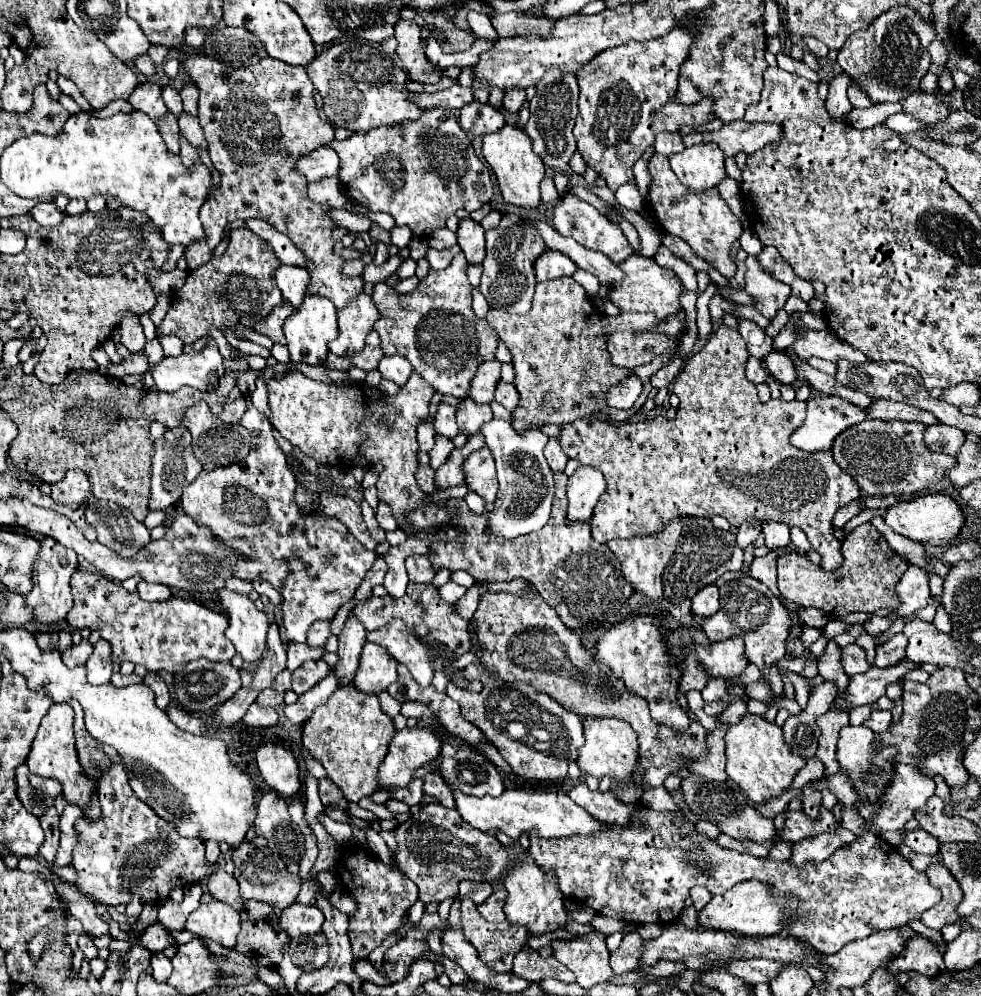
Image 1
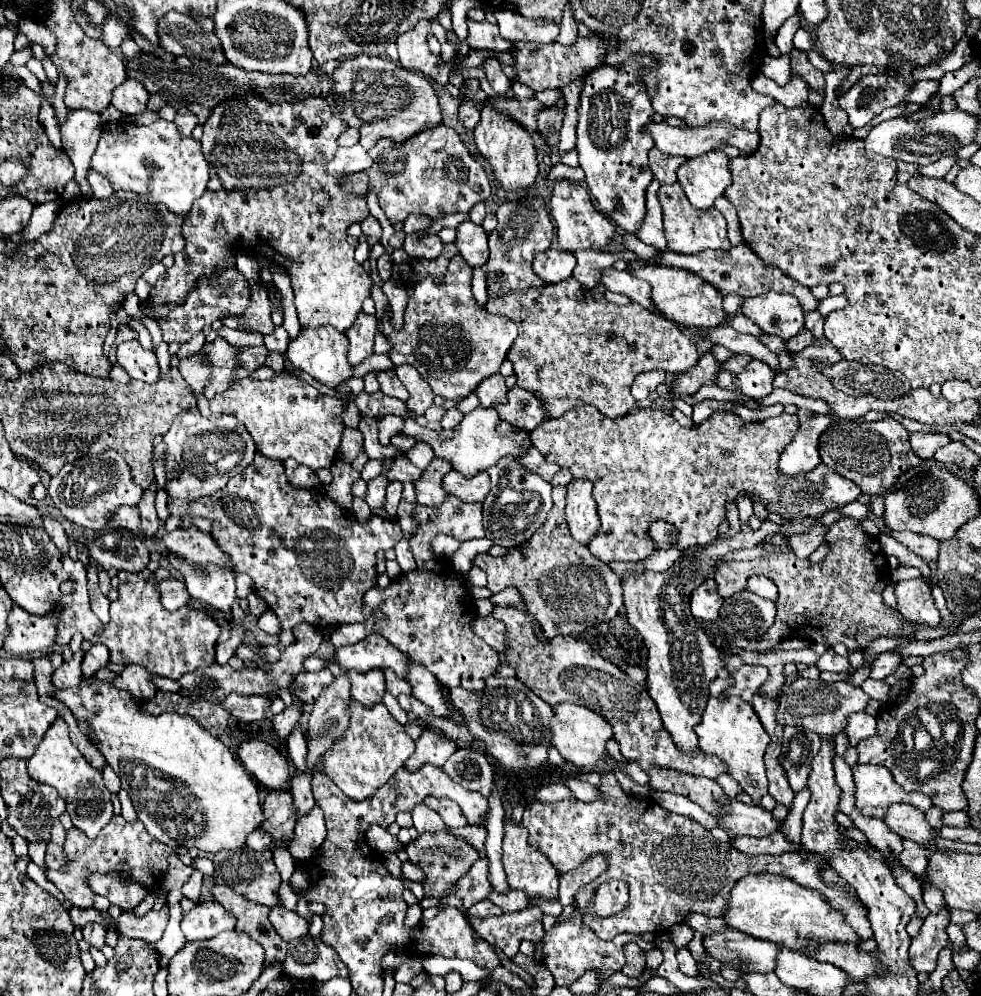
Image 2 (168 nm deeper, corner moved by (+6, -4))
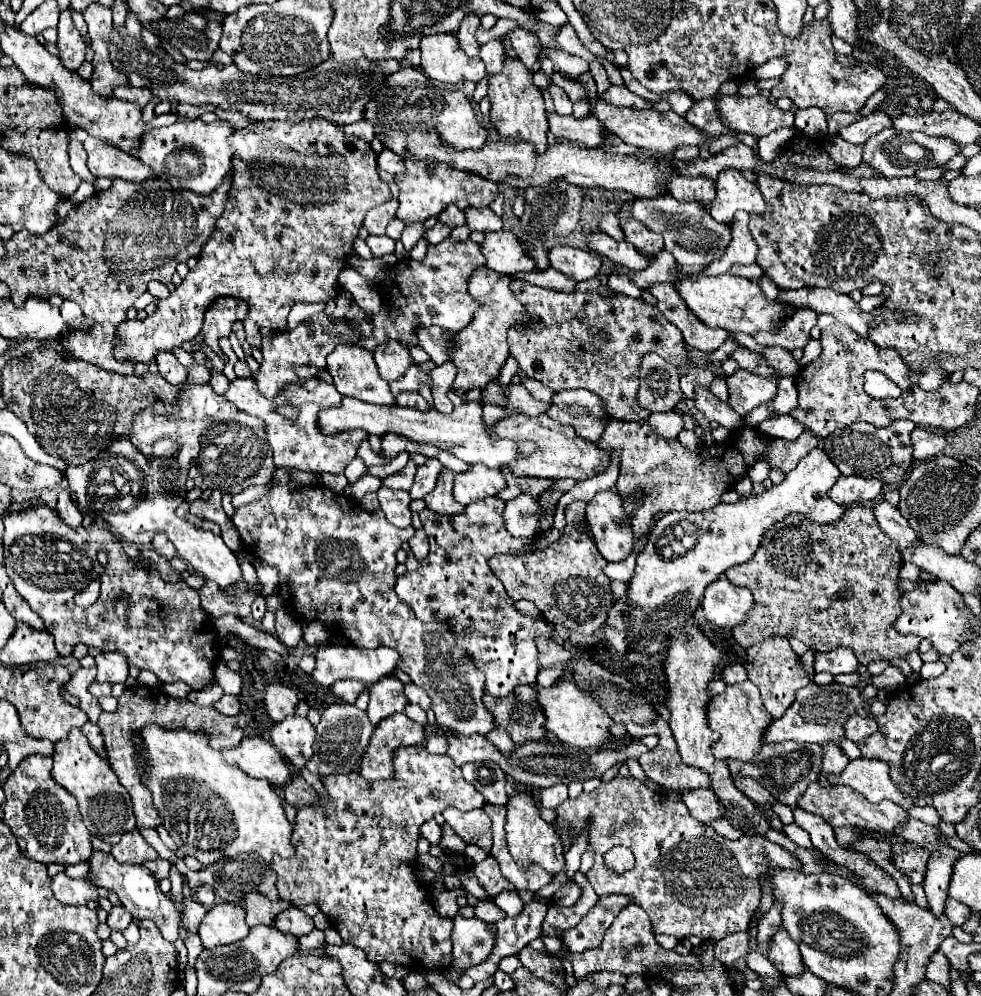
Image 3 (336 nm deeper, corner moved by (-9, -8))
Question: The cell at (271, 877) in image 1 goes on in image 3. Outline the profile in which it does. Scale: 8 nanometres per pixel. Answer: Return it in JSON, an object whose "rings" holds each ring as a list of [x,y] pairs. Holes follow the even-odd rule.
{"rings":[[[236,855],[236,857],[228,857],[228,859],[220,859],[208,867],[202,867],[200,871],[190,871],[188,867],[184,867],[184,863],[180,859],[176,859],[176,865],[180,867],[180,873],[184,873],[188,877],[190,887],[200,887],[200,885],[208,885],[212,887],[212,891],[216,893],[218,899],[226,901],[226,903],[236,903],[236,897],[244,897],[246,893],[252,891],[260,891],[262,895],[266,895],[268,899],[278,899],[278,889],[276,889],[276,873],[274,869],[264,863],[264,861],[256,861],[250,855]]]}

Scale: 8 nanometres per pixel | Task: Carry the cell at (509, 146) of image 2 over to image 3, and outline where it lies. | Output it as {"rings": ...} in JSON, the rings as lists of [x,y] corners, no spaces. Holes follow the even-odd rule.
{"rings":[[[504,53],[504,67],[498,75],[488,75],[488,95],[492,101],[492,125],[498,129],[502,139],[508,141],[528,141],[536,147],[538,153],[546,151],[546,133],[548,119],[544,113],[542,91],[532,81],[534,71],[528,69],[520,59],[512,59]]]}

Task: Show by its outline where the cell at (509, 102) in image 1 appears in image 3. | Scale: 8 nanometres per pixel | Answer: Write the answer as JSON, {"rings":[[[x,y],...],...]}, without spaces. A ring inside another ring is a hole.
{"rings":[[[488,41],[488,43],[480,45],[480,59],[484,61],[488,73],[498,73],[500,71],[502,53],[504,53],[504,47],[502,47],[500,41]]]}

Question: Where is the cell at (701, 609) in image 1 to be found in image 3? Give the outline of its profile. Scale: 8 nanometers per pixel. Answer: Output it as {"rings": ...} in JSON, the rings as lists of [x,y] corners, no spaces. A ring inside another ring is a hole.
{"rings":[[[720,577],[708,585],[702,601],[704,615],[710,623],[722,627],[736,627],[748,619],[750,609],[754,607],[752,591],[746,587],[732,585],[726,577]]]}

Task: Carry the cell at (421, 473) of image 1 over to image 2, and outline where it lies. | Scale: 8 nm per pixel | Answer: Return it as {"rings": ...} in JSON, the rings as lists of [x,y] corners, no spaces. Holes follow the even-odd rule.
{"rings":[[[397,457],[395,459],[395,465],[393,465],[393,471],[389,471],[389,479],[391,481],[419,481],[423,475],[423,471],[419,467],[415,467],[407,457]]]}

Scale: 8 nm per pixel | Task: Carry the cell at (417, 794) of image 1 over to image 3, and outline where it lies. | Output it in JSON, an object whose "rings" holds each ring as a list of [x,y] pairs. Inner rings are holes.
{"rings":[[[422,745],[396,749],[392,763],[394,777],[384,781],[368,781],[360,771],[320,777],[328,801],[318,795],[318,805],[298,809],[292,833],[296,857],[284,861],[276,857],[272,869],[278,873],[278,891],[282,899],[292,901],[294,907],[316,903],[330,925],[342,935],[344,943],[364,949],[370,961],[390,961],[418,971],[444,971],[452,965],[450,931],[453,919],[442,919],[436,913],[430,889],[416,877],[420,825],[448,807],[466,811],[480,809],[484,797],[462,777],[460,767],[456,767],[448,755],[432,755]]]}

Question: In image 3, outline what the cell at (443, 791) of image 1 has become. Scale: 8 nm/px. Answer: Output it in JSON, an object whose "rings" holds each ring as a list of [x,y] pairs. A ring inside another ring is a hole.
{"rings":[[[446,809],[444,813],[446,823],[466,841],[472,843],[486,853],[492,849],[492,821],[490,817],[478,809],[478,811],[460,811],[460,809]]]}

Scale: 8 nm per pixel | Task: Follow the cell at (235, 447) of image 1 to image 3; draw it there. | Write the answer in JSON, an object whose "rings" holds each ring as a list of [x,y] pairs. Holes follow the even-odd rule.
{"rings":[[[210,383],[190,385],[180,391],[176,403],[156,401],[152,407],[134,415],[132,445],[144,455],[175,457],[182,471],[194,461],[204,475],[208,489],[236,495],[250,485],[266,485],[276,471],[272,463],[272,449],[266,441],[264,421],[240,411],[224,395],[218,395]]]}

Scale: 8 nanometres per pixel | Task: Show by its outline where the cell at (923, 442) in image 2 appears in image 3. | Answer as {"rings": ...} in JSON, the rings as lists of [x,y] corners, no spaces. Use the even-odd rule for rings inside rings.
{"rings":[[[916,427],[912,433],[910,433],[910,439],[912,439],[912,449],[914,449],[914,459],[930,459],[938,453],[942,453],[942,449],[946,447],[946,439],[936,435],[936,433],[930,433],[930,431],[924,431],[920,427]]]}

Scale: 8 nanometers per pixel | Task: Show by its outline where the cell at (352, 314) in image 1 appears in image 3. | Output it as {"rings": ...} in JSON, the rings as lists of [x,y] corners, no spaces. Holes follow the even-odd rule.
{"rings":[[[386,341],[376,347],[374,351],[374,361],[378,365],[380,375],[386,381],[396,381],[400,379],[410,365],[414,365],[414,359],[410,357],[410,351],[400,345],[398,341]]]}

